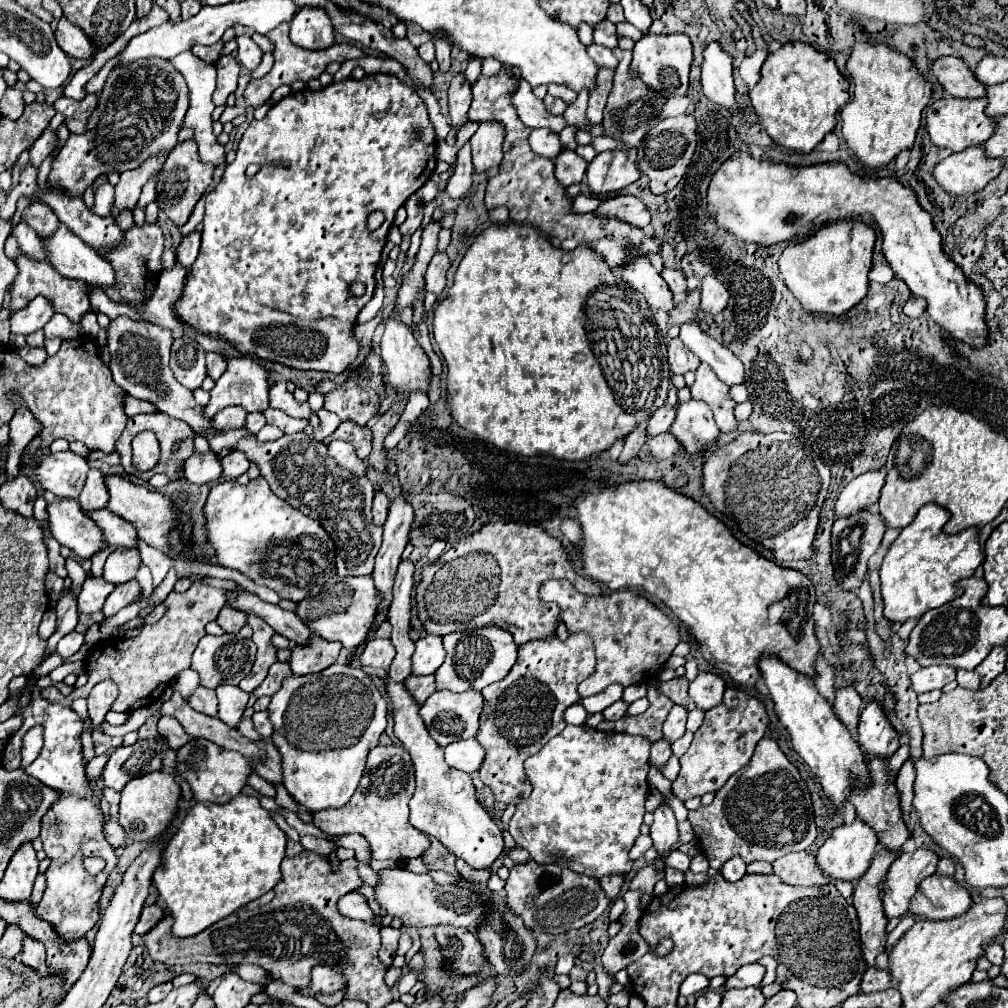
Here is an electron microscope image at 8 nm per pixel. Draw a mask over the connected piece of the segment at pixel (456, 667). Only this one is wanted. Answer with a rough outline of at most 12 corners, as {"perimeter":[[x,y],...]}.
{"perimeter":[[500,627],[448,633],[438,689],[482,691],[518,647]]}

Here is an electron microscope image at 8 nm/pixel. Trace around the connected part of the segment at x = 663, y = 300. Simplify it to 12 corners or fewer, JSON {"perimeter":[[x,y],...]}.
{"perimeter":[[648,257],[618,269],[652,311],[674,309],[672,291]]}

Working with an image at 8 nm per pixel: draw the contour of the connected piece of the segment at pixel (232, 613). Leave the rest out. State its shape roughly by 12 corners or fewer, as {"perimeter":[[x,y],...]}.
{"perimeter":[[224,605],[216,623],[226,633],[238,633],[246,613]]}

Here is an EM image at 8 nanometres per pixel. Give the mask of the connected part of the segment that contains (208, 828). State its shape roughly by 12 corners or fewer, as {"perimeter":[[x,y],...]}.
{"perimeter":[[256,795],[196,803],[152,879],[176,937],[274,889]]}

